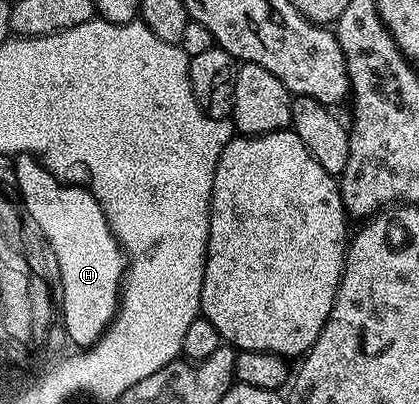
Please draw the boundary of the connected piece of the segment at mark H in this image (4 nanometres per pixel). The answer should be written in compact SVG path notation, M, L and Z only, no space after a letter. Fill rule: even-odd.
M21 159L21 163L17 163L17 175L21 175L21 187L25 188L25 199L28 199L33 218L45 227L46 234L53 240L53 246L56 246L58 259L61 259L61 270L65 276L65 314L68 316L66 322L69 325L69 334L79 343L89 343L89 340L97 338L97 332L106 331L110 321L117 316L121 285L127 270L127 256L109 227L109 219L103 213L100 201L89 190L71 185L45 187L45 183L41 181L47 174L25 171L27 167L31 169L31 165L25 165L25 161L27 159Z

